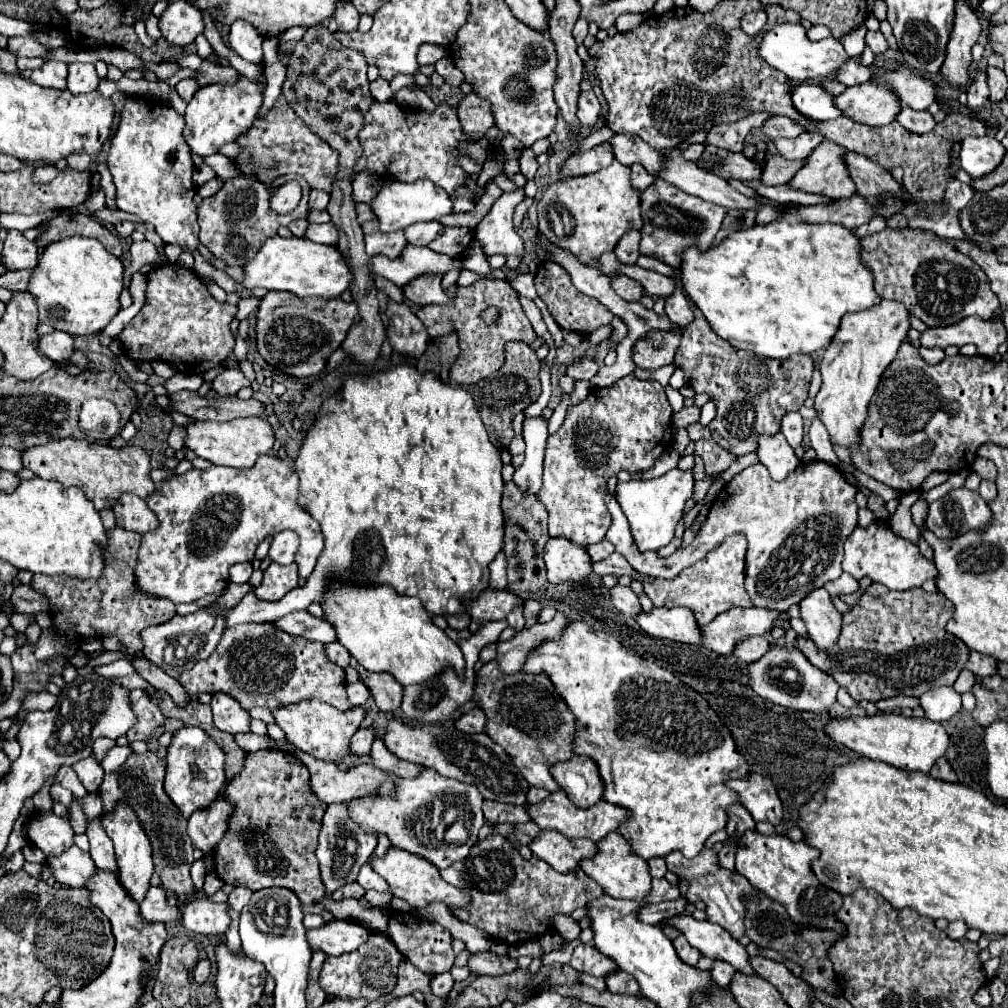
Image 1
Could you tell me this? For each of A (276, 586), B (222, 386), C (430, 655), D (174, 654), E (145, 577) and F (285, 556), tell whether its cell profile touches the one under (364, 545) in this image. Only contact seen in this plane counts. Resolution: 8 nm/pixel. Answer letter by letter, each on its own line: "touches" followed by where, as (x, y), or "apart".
A: touches (273, 600)
B: apart
C: touches (379, 585)
D: touches (233, 608)
E: touches (311, 517)
F: apart

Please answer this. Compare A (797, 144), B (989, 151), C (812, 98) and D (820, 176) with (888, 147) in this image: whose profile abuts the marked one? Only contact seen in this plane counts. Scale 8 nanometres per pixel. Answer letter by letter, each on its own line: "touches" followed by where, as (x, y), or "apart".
A: touches (816, 132)
B: touches (960, 146)
C: touches (828, 119)
D: touches (835, 143)

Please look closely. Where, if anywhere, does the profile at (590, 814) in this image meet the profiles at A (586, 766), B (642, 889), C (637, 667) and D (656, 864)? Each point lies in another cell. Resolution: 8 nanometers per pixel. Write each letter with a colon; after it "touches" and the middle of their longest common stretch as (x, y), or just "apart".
A: touches (577, 804)
B: touches (606, 835)
C: touches (624, 808)
D: apart

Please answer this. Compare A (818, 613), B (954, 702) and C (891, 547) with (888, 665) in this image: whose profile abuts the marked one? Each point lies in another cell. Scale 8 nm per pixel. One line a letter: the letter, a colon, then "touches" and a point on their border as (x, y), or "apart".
A: touches (834, 645)
B: touches (935, 686)
C: touches (893, 590)

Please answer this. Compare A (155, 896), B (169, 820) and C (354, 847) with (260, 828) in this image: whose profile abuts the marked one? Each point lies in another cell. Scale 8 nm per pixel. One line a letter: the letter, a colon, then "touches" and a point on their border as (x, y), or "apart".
A: apart
B: apart
C: touches (316, 855)

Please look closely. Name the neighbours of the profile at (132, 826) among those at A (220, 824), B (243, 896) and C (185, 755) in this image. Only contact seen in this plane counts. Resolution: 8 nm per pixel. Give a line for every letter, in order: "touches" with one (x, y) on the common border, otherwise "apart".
A: apart
B: apart
C: apart

